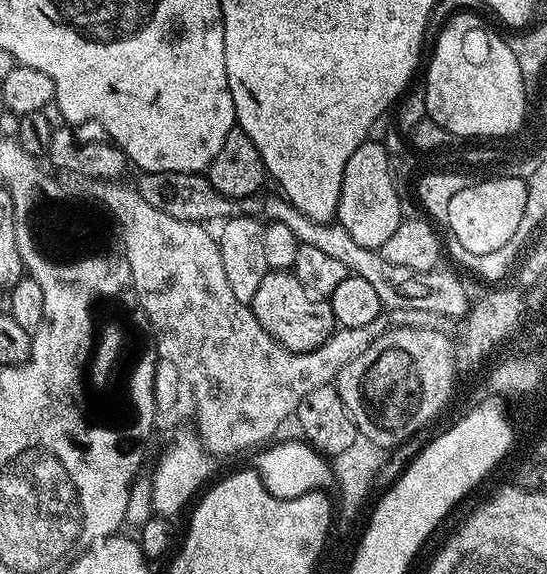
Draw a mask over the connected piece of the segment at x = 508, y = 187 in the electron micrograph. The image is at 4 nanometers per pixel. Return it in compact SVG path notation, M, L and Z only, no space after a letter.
M485 177L470 182L469 186L455 194L448 208L445 221L452 238L472 253L492 253L512 244L520 236L520 222L525 218L528 203L528 185L521 177Z

